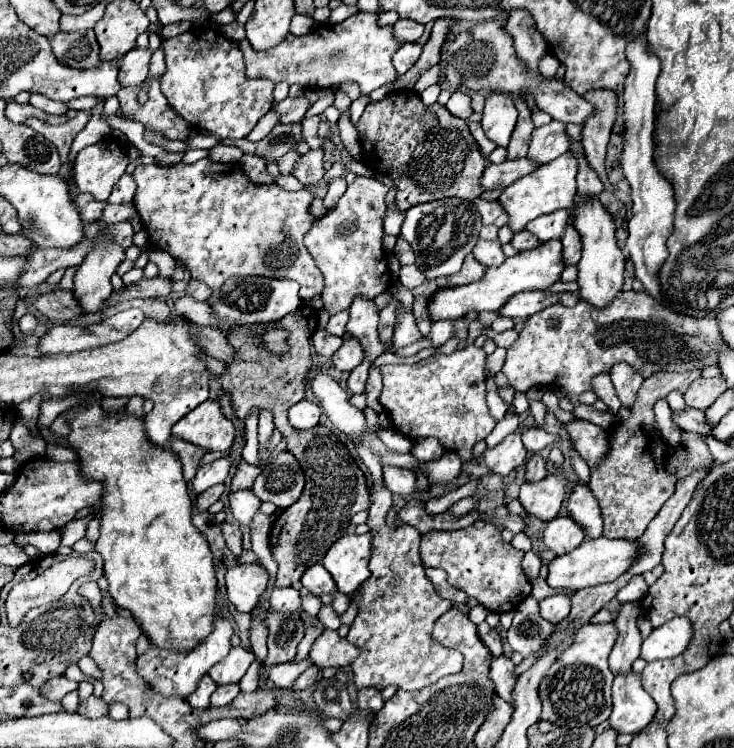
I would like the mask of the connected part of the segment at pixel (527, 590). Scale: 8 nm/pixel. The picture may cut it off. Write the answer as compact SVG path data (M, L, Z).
M477 520L463 530L429 532L421 538L423 564L445 570L451 586L467 592L469 598L475 598L481 606L497 614L517 610L517 606L531 594L531 582L521 568L523 554L525 552L503 542L499 528L485 520Z

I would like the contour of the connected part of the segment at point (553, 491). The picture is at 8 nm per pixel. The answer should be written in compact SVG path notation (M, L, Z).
M561 472L549 474L541 482L525 482L521 486L519 502L527 510L527 514L549 522L559 514L559 508L565 500L565 480Z

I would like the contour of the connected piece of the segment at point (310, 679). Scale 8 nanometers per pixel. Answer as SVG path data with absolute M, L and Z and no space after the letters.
M311 666L311 668L307 668L299 678L297 678L297 690L305 690L305 688L309 688L309 686L313 686L315 682L317 682L317 676L319 676L319 666Z

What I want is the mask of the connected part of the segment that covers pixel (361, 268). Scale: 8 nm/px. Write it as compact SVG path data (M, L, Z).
M357 176L345 190L345 194L341 196L339 204L335 206L333 212L325 214L323 218L315 220L309 234L305 236L305 246L311 252L311 256L315 258L319 270L325 276L325 290L321 294L323 302L325 302L325 310L335 315L335 312L341 310L349 310L351 302L357 296L363 298L375 298L381 292L385 292L391 286L391 274L387 268L387 258L383 252L383 218L385 218L385 194L387 188L377 182L375 178L367 178L367 176Z

